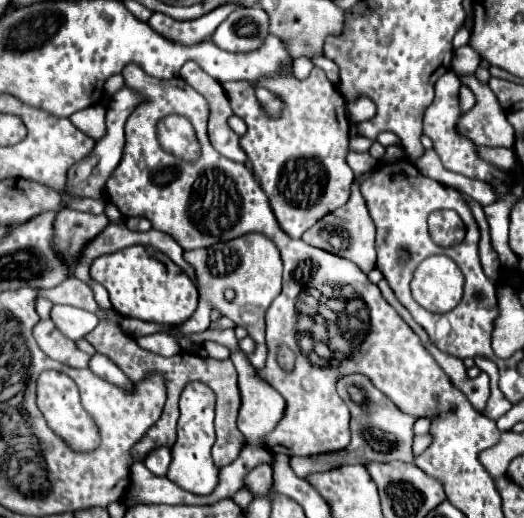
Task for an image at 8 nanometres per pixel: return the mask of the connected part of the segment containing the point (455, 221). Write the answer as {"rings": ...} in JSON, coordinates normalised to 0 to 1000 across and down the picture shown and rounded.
{"rings":[[[836,405],[817,421],[821,456],[840,475],[866,475],[885,459],[885,429],[866,405]]]}

